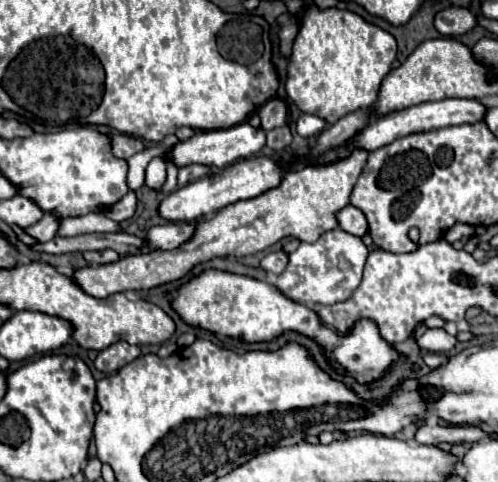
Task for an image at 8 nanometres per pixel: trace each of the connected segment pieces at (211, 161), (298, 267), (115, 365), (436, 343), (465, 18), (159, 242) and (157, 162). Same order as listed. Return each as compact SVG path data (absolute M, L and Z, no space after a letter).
M249 122L225 128L225 130L211 130L211 132L195 132L193 138L179 142L173 146L169 158L177 166L187 166L187 164L203 164L203 166L215 166L215 168L225 168L239 158L251 158L255 152L259 152L265 146L265 130L255 128Z
M341 228L329 230L313 244L301 242L299 248L289 254L287 268L277 276L275 286L287 298L295 302L303 302L305 306L313 306L313 304L331 306L337 302L345 302L361 282L367 254L369 250L361 242L361 238L347 234Z
M115 342L109 348L105 348L103 352L99 352L99 356L95 358L95 368L99 372L111 374L111 372L117 372L119 368L123 368L125 364L133 362L139 354L141 354L139 346L131 346L127 342Z
M429 328L421 338L417 338L417 344L423 350L437 352L437 354L447 354L447 352L453 350L457 340L455 340L455 336L447 334L443 328Z
M447 8L435 16L435 28L443 36L461 36L477 26L475 14L465 8Z
M169 222L169 224L161 224L161 226L153 226L145 240L147 240L147 248L149 250L175 250L177 246L181 246L185 240L189 240L193 236L195 224L185 224L185 222Z
M153 158L145 168L145 186L149 186L151 190L161 190L161 186L165 184L165 178L167 178L165 160Z

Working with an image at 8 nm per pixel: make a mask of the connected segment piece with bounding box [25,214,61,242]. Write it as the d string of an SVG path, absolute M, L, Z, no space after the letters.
M47 214L41 222L29 226L25 232L27 232L31 238L39 240L39 242L47 242L47 240L51 240L51 238L57 234L57 226L59 226L59 222L61 222L61 220L57 220L55 216Z

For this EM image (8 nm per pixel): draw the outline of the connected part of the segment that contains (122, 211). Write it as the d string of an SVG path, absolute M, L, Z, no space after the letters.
M129 192L123 200L119 200L117 204L113 204L111 208L107 208L107 216L115 222L123 222L127 218L131 218L137 210L137 198L135 192Z

